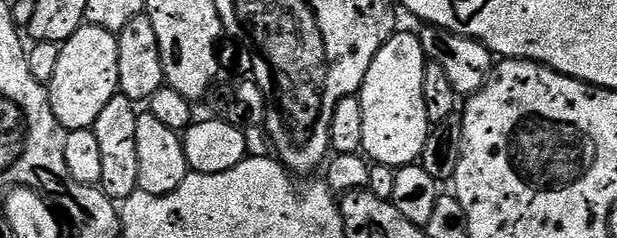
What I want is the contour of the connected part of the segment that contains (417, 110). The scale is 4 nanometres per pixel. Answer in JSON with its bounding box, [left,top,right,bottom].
[358,30,430,169]

